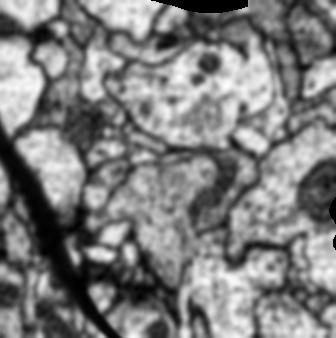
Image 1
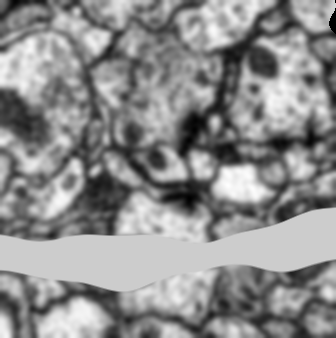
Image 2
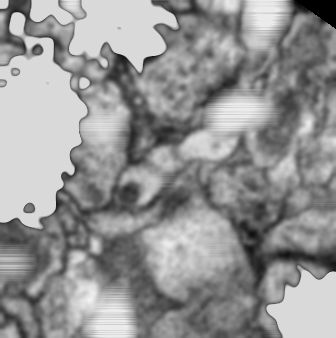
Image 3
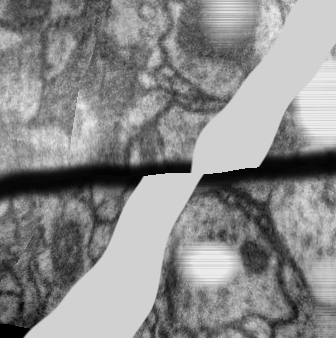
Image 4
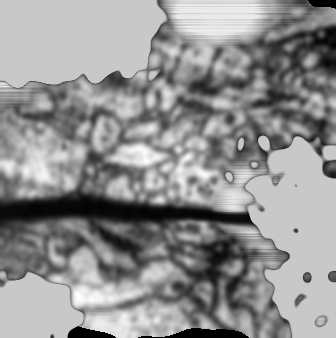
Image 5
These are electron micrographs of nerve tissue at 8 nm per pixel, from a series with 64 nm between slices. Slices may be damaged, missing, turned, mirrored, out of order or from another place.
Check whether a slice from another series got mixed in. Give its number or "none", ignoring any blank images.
5

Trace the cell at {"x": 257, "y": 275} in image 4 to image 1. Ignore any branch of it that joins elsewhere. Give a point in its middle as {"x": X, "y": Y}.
{"x": 144, "y": 332}

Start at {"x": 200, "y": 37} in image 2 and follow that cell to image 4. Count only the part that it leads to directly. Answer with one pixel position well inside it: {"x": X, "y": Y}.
{"x": 326, "y": 250}

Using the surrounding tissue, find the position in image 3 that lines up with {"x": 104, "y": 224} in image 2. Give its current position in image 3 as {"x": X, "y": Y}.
{"x": 140, "y": 282}

